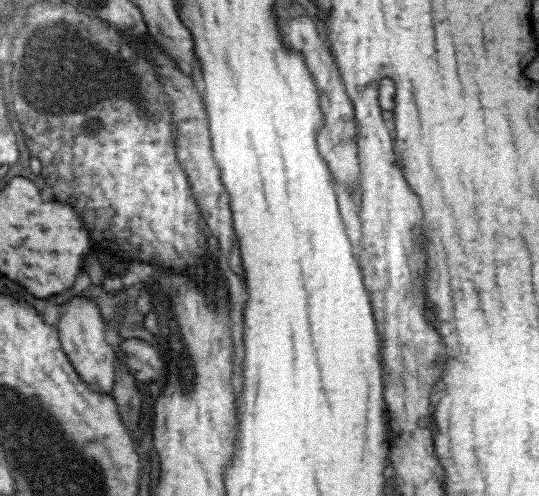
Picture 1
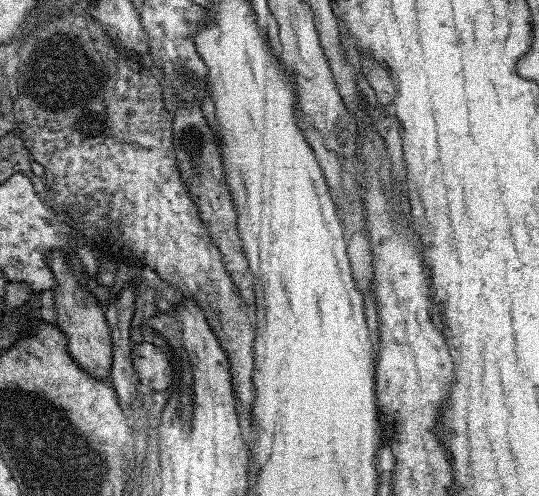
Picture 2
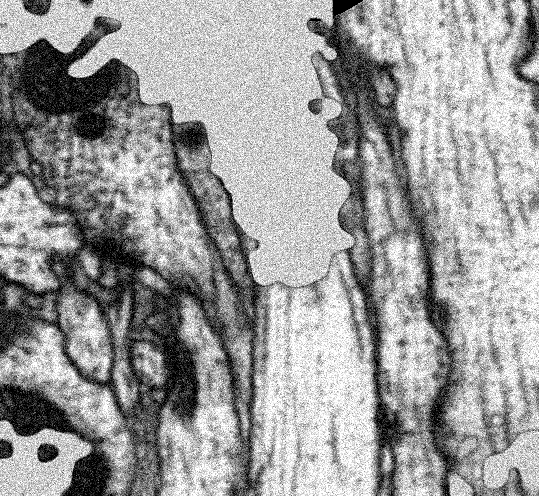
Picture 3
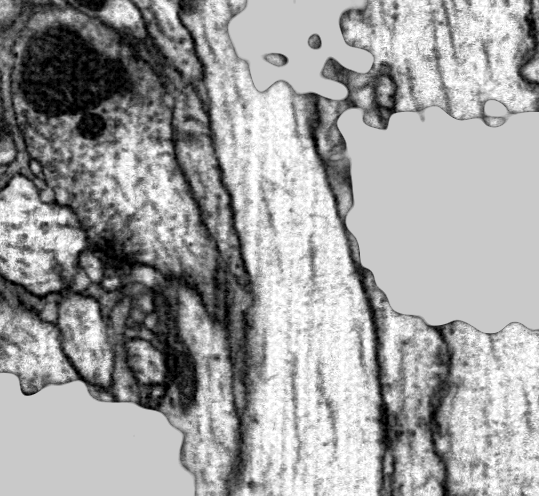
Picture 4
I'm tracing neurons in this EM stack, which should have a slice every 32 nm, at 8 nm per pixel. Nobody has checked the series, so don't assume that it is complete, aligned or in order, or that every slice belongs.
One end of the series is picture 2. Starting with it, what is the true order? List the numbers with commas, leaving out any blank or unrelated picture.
2, 3, 4, 1

